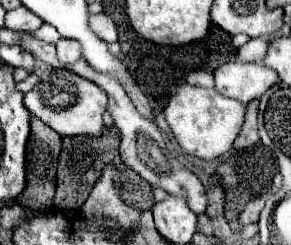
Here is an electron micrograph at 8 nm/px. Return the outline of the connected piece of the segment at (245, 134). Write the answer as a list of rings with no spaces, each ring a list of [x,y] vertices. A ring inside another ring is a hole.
[[[251,101],[247,105],[247,113],[245,113],[245,125],[239,133],[239,137],[235,139],[235,149],[247,149],[259,143],[259,131],[257,131],[257,109],[259,109],[259,101]]]

